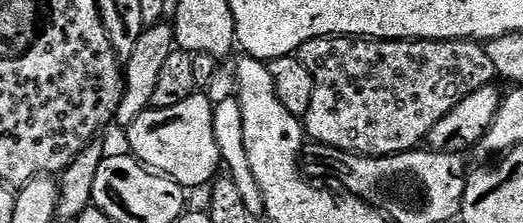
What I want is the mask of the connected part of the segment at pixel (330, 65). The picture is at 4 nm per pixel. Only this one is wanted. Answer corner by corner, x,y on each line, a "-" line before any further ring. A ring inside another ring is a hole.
322,36
302,44
297,55
309,74
313,74
313,99
309,101
309,110
301,117
306,135
316,144
357,152
360,156
392,156
418,149
426,141
429,130
433,130
433,126
437,126
437,122
441,122
441,118
445,118
461,98
469,98
473,90
481,90
481,86
495,84
497,80
486,47
478,40
368,40
357,36

